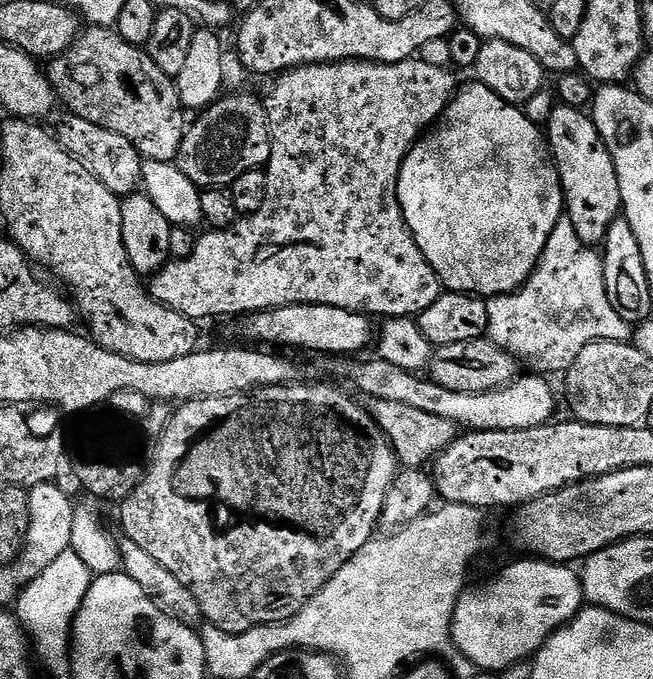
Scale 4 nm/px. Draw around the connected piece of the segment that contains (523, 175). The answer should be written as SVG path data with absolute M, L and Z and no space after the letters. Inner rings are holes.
M471 82L457 91L456 97L449 104L442 119L425 135L413 144L408 156L404 159L404 165L400 168L400 181L398 182L398 198L400 209L404 211L404 217L412 235L416 237L420 249L430 262L432 269L439 274L443 287L450 292L467 292L470 296L489 298L502 296L511 292L517 292L532 273L539 266L543 251L546 250L548 239L554 234L555 227L561 217L565 215L564 187L560 185L560 172L552 158L550 145L545 133L527 116L523 107L503 100L492 89L488 89L482 83Z

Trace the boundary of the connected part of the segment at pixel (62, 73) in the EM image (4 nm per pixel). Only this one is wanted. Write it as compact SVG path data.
M89 27L87 31L81 35L80 39L68 49L62 56L57 56L51 61L50 75L52 78L52 87L57 97L68 103L68 112L73 116L81 116L86 118L86 122L94 122L98 126L102 126L106 130L114 130L114 134L122 134L122 138L126 138L140 151L141 157L150 160L166 160L169 162L175 161L180 155L180 147L184 141L184 133L186 131L186 115L185 109L180 102L179 90L177 88L177 81L171 76L163 73L162 70L153 62L147 51L143 47L136 47L126 42L120 37L116 30L111 27Z

